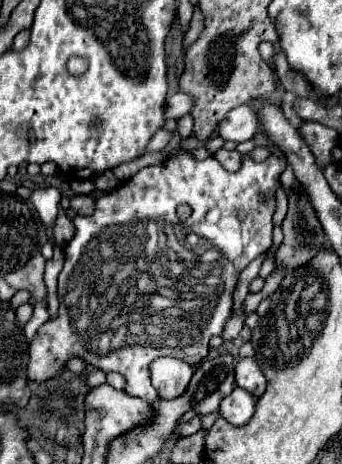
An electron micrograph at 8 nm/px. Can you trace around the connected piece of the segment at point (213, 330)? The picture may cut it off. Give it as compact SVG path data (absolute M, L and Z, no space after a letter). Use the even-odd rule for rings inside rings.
M179 148L175 158L169 158L157 166L147 166L143 170L139 170L135 176L131 176L127 182L123 182L121 186L117 186L111 192L103 192L97 196L97 206L95 212L89 216L75 216L73 224L75 224L75 236L73 240L65 246L65 266L59 274L59 310L57 316L53 320L48 320L43 324L34 339L29 345L29 366L27 366L27 376L29 380L37 380L37 382L45 382L51 378L57 378L63 368L67 366L67 360L71 358L81 358L87 364L103 370L103 372L119 372L125 376L125 392L133 394L135 398L153 402L157 400L157 392L151 386L151 378L149 378L149 364L155 358L161 356L173 356L173 358L181 358L185 360L189 366L197 366L201 364L201 360L207 358L209 354L209 338L211 336L219 336L219 330L223 330L227 318L231 316L231 306L233 306L233 292L239 280L241 270L259 254L267 252L271 248L271 230L273 230L273 212L275 212L275 190L277 190L277 174L281 174L287 166L285 158L279 156L269 156L265 162L253 162L249 156L243 156L243 166L239 172L227 172L215 156L209 156L205 160L193 160L185 150ZM179 204L189 204L193 214L181 222L175 214Z

